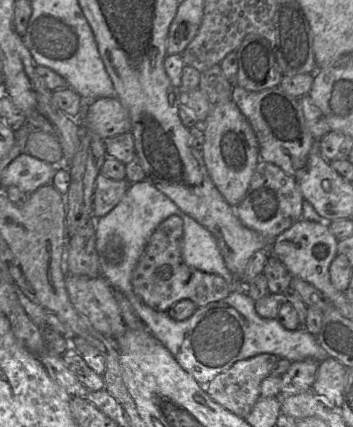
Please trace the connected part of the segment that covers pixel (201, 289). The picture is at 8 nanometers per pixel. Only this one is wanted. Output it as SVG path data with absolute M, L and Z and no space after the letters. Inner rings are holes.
M172 215L162 221L150 236L144 251L132 273L133 292L147 306L166 312L180 300L189 299L197 307L220 301L233 291L223 277L210 274L185 264L182 258L183 222Z

